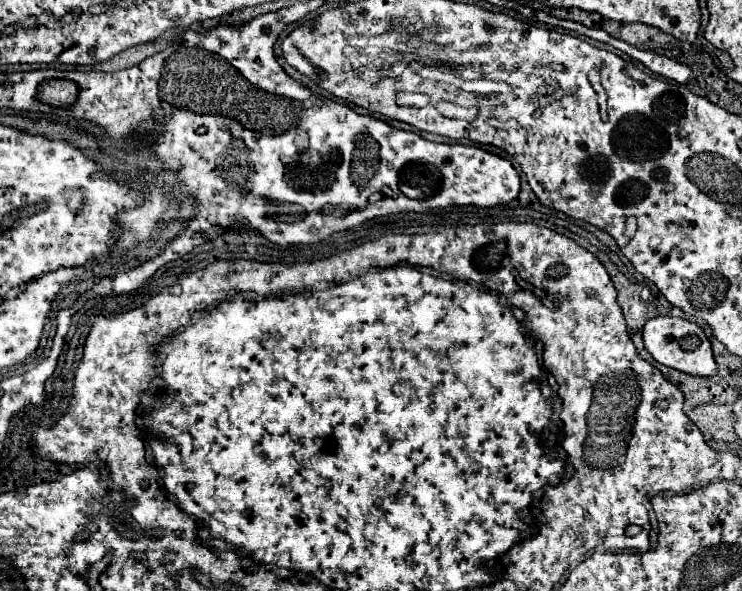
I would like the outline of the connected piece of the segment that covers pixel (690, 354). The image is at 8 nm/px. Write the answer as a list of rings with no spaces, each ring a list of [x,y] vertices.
[[[658,315],[658,317],[646,321],[646,325],[642,329],[642,337],[644,337],[646,351],[654,357],[654,361],[658,361],[666,367],[678,369],[678,371],[688,373],[688,375],[704,375],[704,377],[716,373],[716,361],[712,357],[710,341],[704,335],[702,327],[692,323],[692,321],[686,321],[680,317]]]

